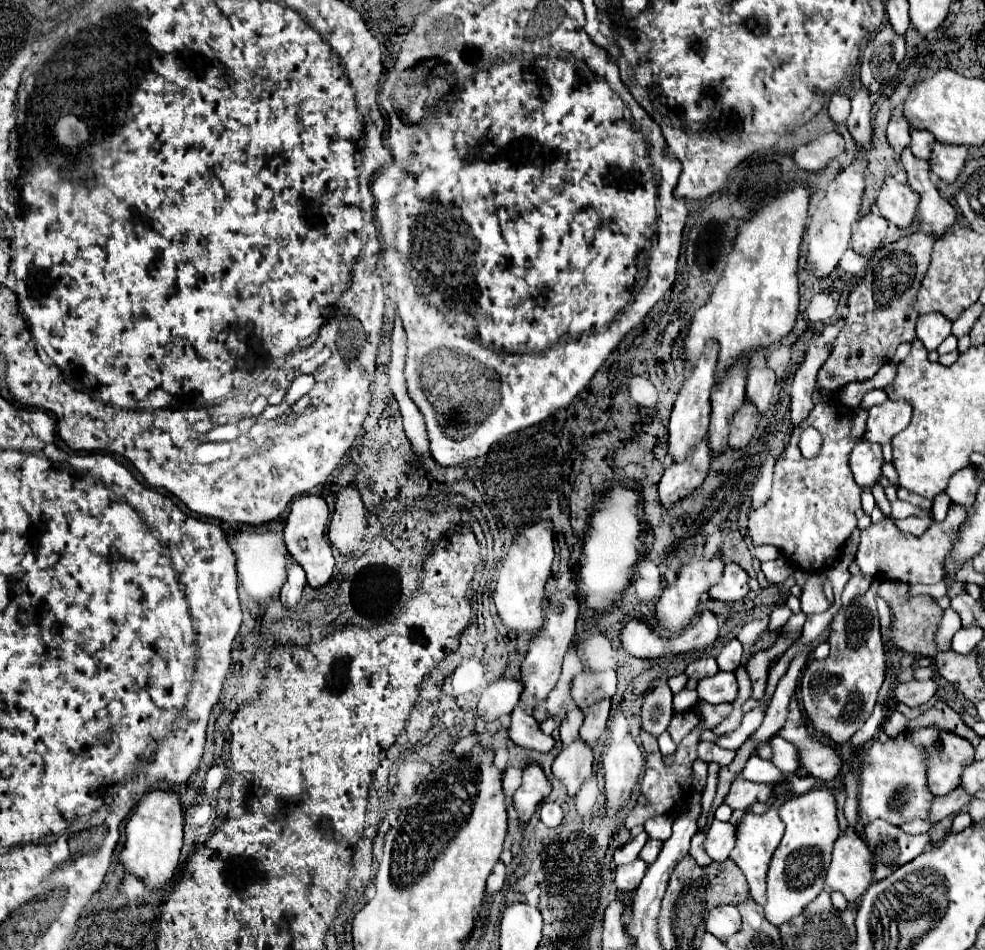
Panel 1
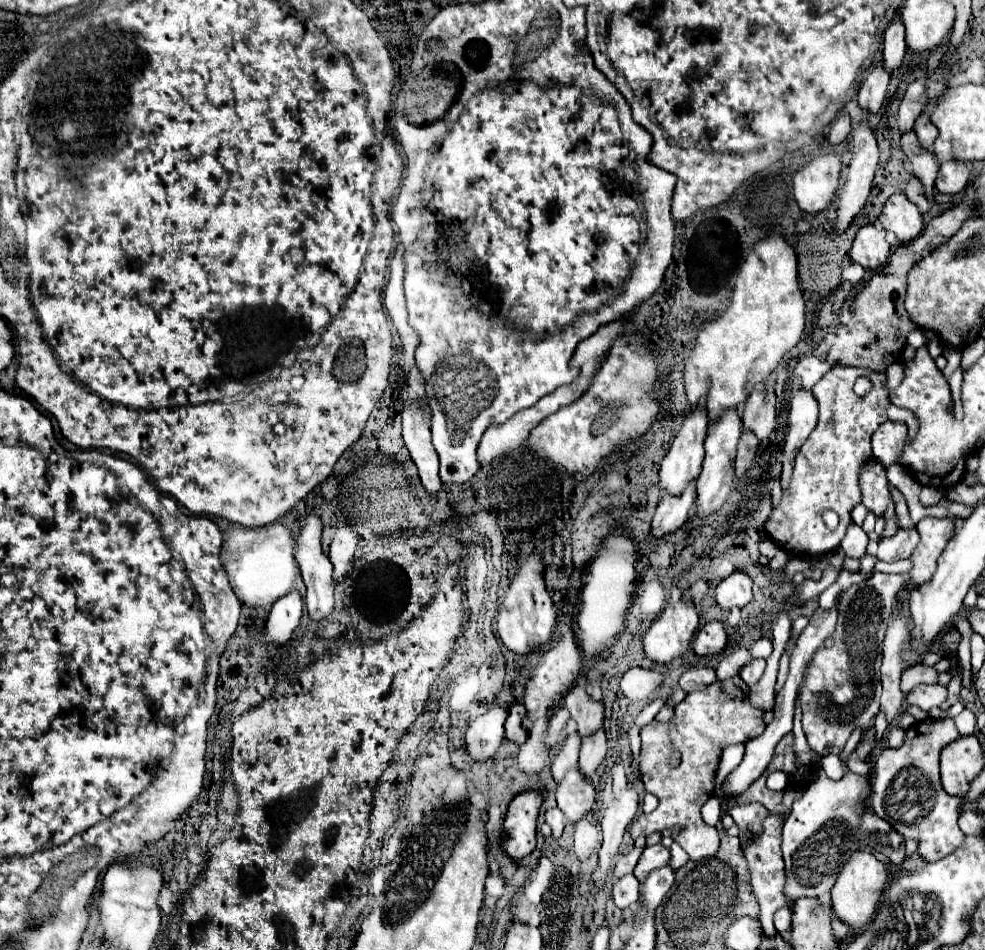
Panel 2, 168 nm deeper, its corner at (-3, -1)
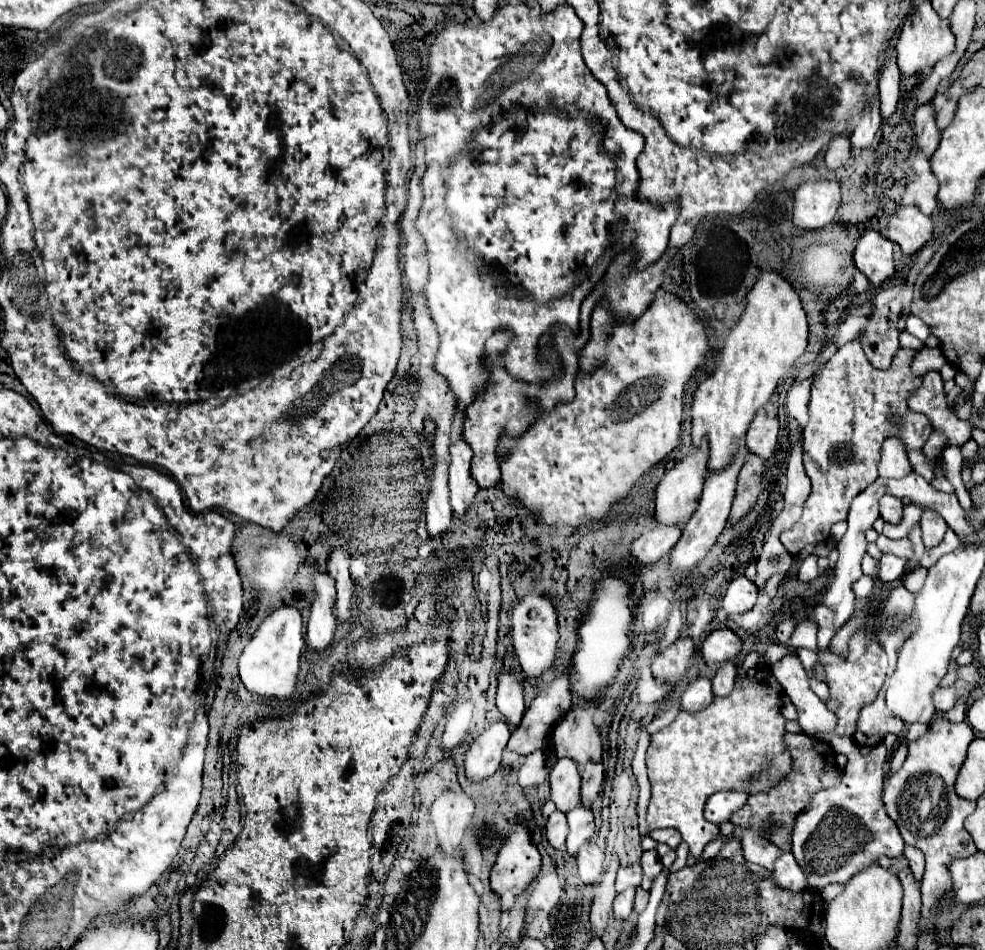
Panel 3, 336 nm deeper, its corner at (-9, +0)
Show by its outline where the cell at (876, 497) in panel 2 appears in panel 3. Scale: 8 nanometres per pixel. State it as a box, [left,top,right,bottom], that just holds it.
[881,495,903,523]

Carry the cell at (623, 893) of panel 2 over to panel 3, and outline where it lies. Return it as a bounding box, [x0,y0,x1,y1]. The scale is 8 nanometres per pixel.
[613,887,635,921]

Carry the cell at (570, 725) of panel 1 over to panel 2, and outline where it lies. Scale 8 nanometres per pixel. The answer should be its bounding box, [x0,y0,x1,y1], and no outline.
[551,730,581,782]

